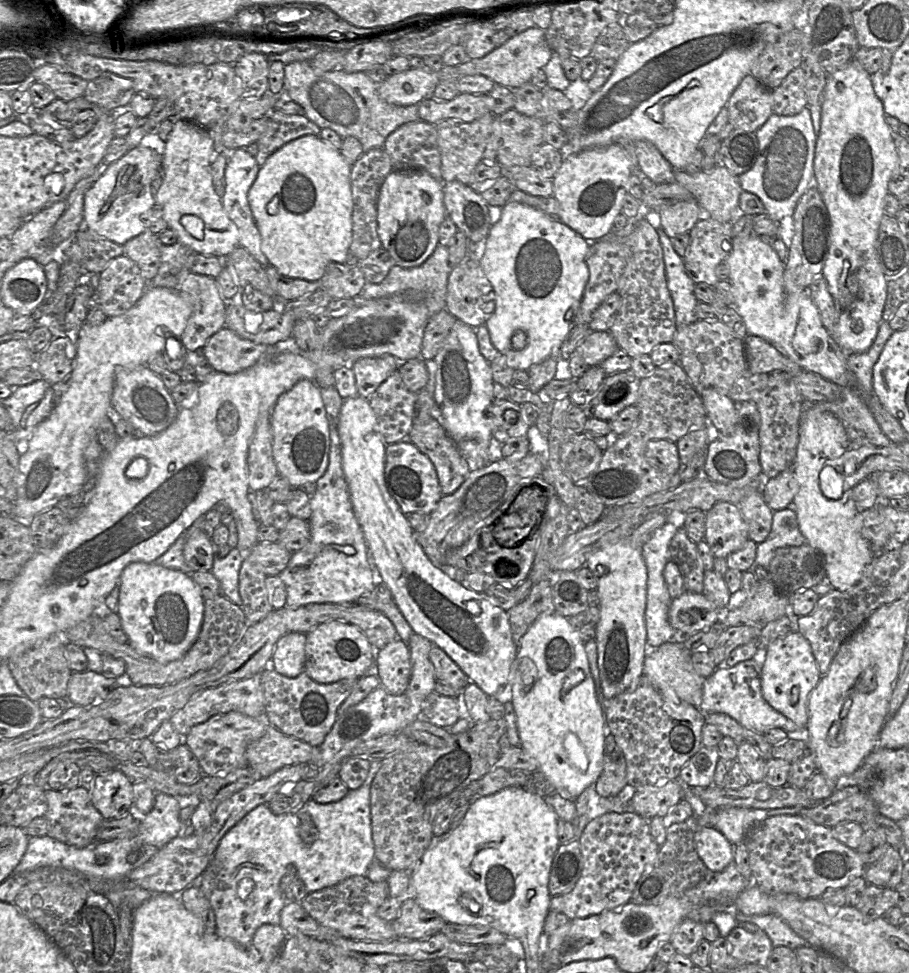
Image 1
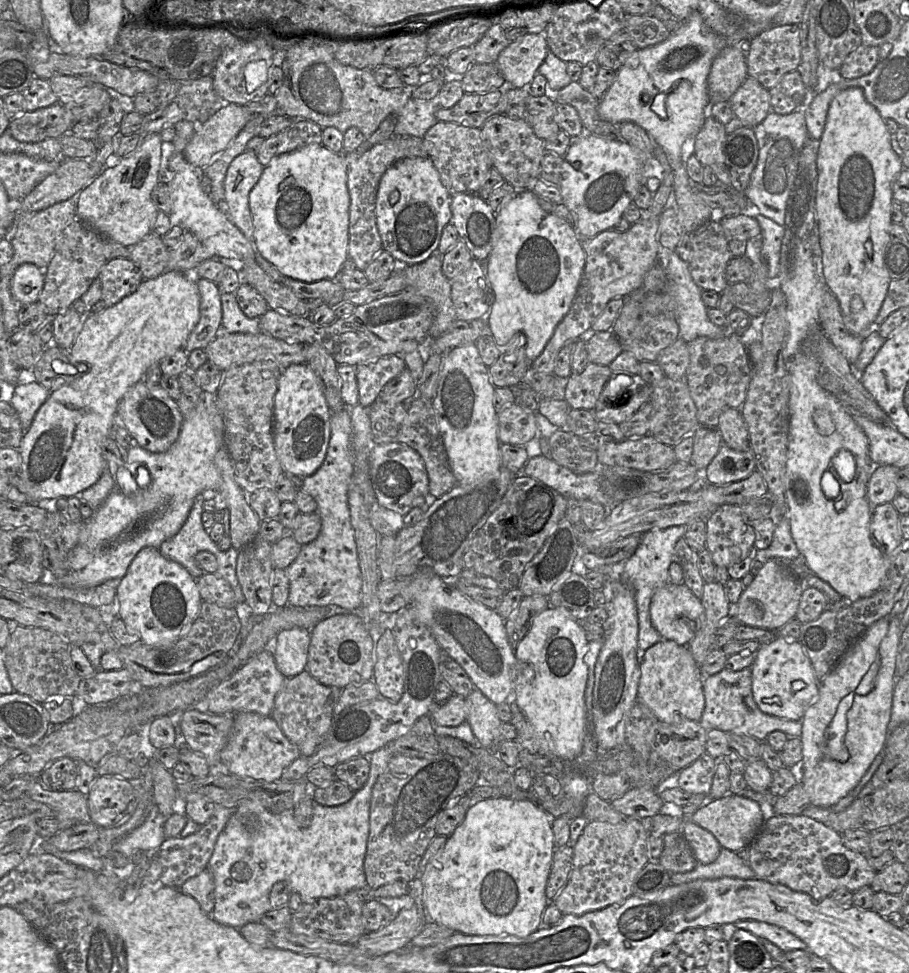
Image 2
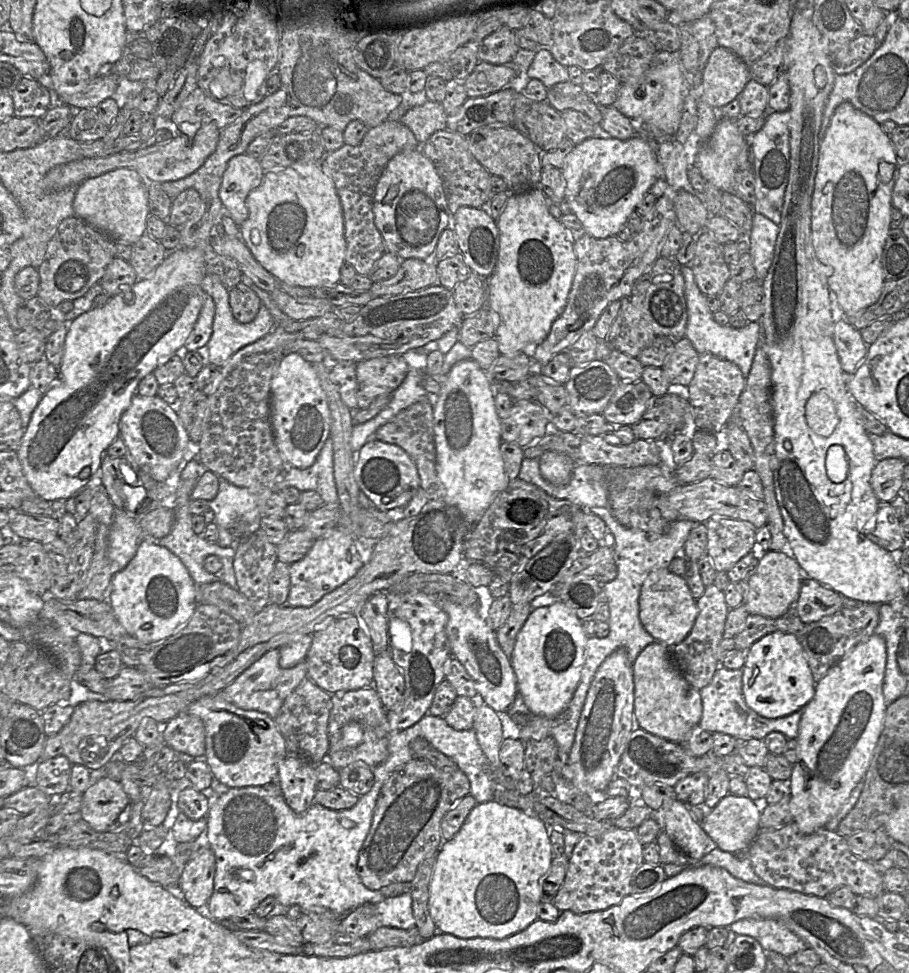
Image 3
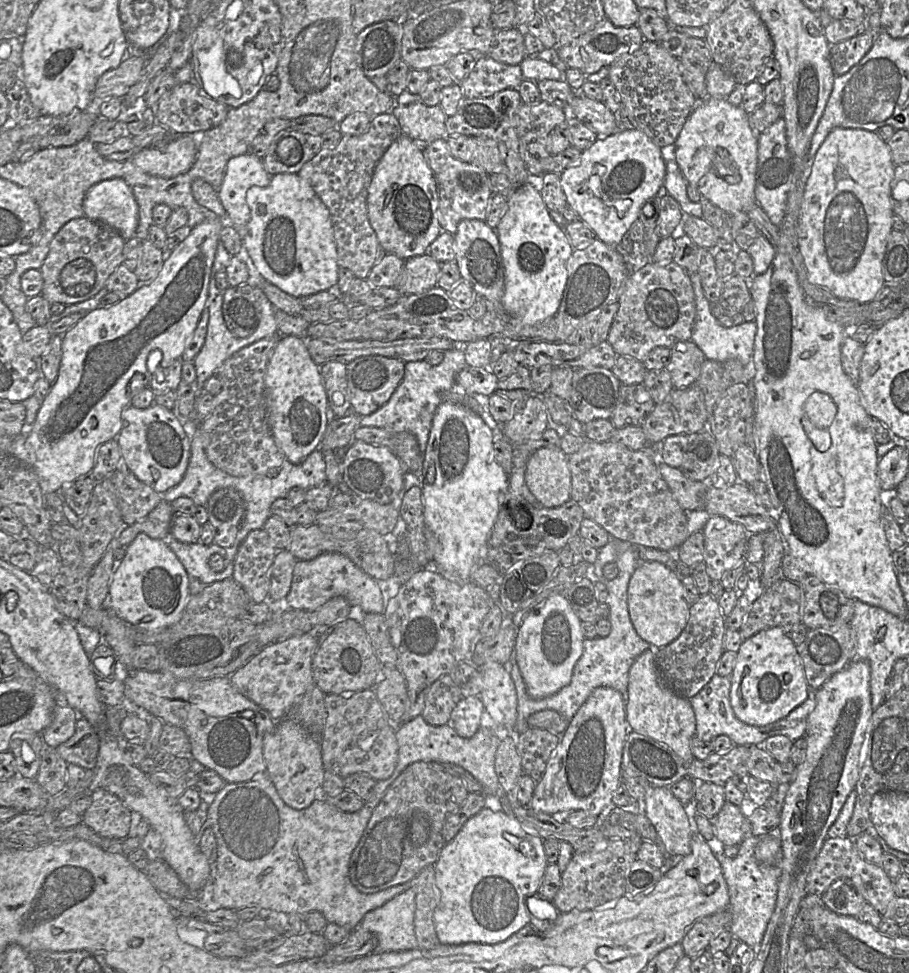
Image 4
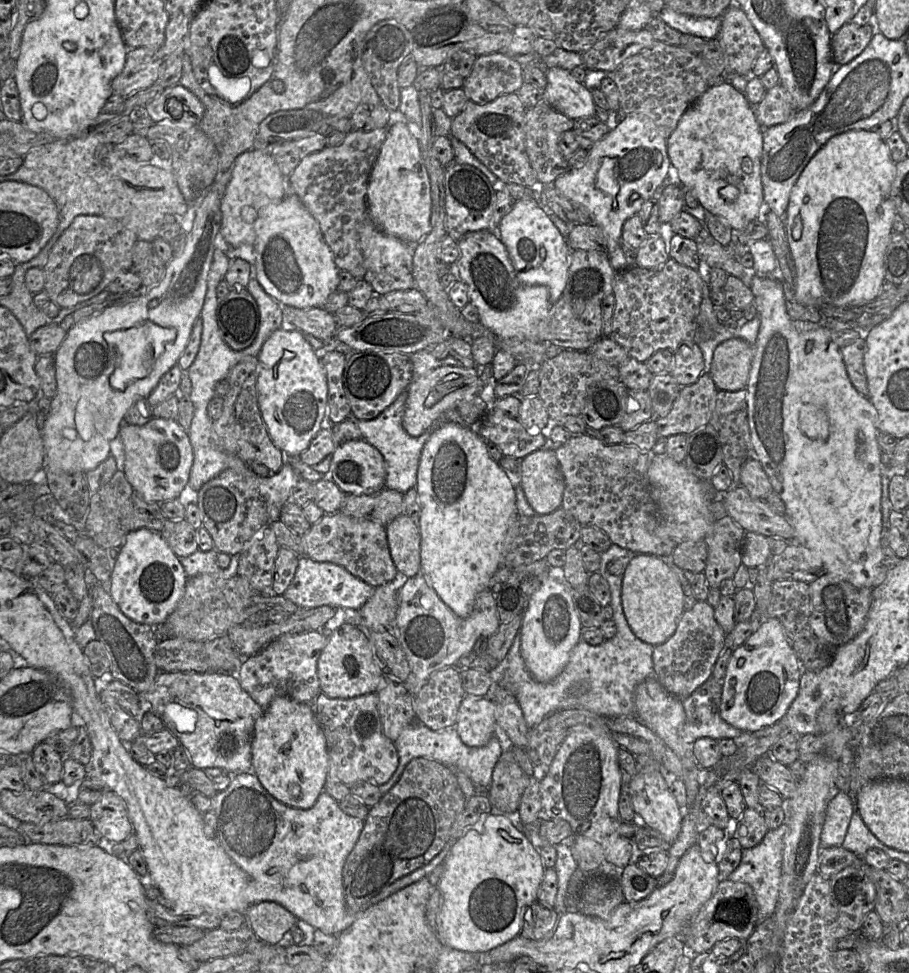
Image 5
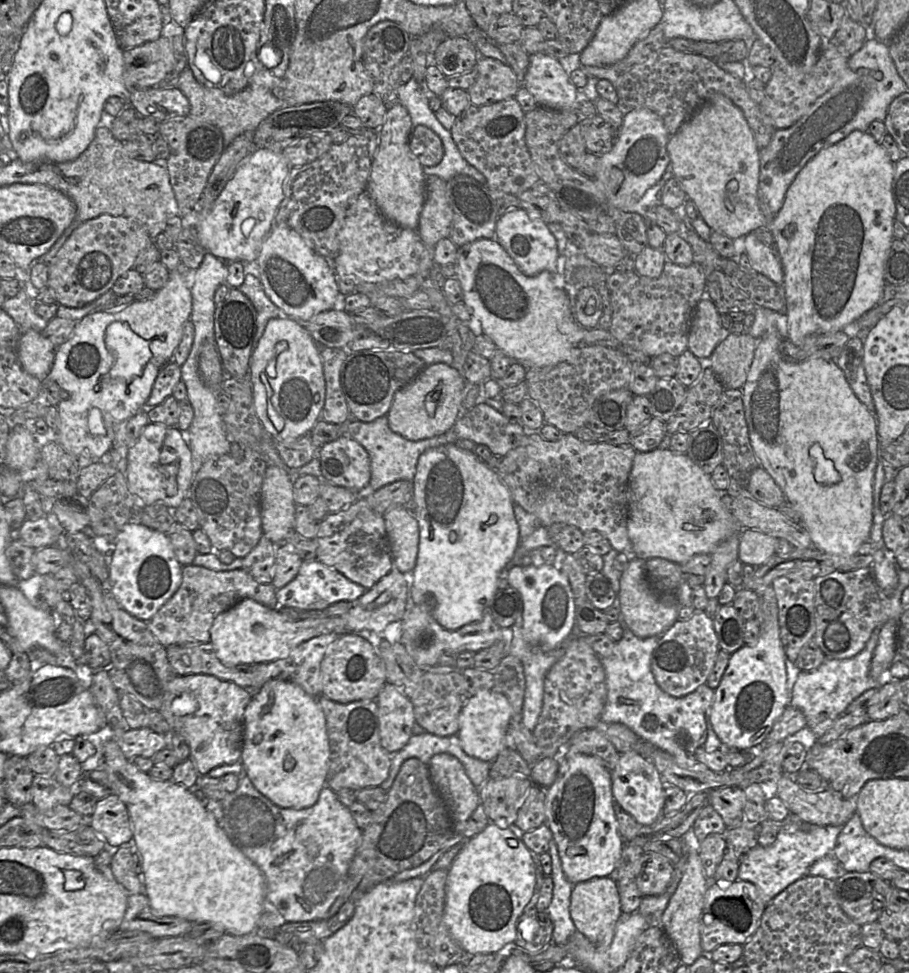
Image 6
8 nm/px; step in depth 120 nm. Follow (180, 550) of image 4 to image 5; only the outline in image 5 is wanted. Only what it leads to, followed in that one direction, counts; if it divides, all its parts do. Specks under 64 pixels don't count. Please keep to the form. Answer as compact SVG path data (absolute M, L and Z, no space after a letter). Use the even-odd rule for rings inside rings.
M212 549L207 552L197 550L188 557L180 558L182 566L188 578L194 577L200 574L210 574L223 579L229 579L237 575L239 554L231 557L230 565L223 569L217 565L218 551Z

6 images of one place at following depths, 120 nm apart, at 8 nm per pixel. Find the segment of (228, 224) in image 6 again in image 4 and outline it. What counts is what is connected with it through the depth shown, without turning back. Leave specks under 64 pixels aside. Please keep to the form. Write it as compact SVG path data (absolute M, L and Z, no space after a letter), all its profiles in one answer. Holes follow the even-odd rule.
M250 152L229 159L218 190L229 224L239 228L249 222L251 212L246 201L247 191L253 186L268 186L270 179L263 160Z

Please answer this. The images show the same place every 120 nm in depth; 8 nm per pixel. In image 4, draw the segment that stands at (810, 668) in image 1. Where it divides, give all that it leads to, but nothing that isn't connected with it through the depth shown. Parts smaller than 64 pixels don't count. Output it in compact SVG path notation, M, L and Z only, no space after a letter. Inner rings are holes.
M780 627L761 630L742 642L730 679L730 704L736 717L754 726L786 717L807 699L810 690L797 646Z

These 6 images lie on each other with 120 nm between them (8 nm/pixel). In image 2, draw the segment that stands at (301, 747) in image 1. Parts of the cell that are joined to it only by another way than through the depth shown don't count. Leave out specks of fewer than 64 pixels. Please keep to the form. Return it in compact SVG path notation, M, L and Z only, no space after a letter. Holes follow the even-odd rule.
M255 713L233 714L233 727L228 741L221 751L221 766L228 774L250 777L265 782L276 782L284 770L300 757L300 753L283 734L271 716L263 717Z

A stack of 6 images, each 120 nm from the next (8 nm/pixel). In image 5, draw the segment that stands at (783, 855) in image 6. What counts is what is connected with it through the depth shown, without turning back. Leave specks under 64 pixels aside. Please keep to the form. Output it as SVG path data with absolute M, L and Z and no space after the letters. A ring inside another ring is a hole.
M839 791L831 799L820 837L821 849L842 846L854 812L852 797L847 792ZM783 823L777 829L769 830L755 847L743 849L740 864L727 878L748 884L753 889L758 903L758 924L771 917L776 908L781 881L784 836L787 829L787 824Z

